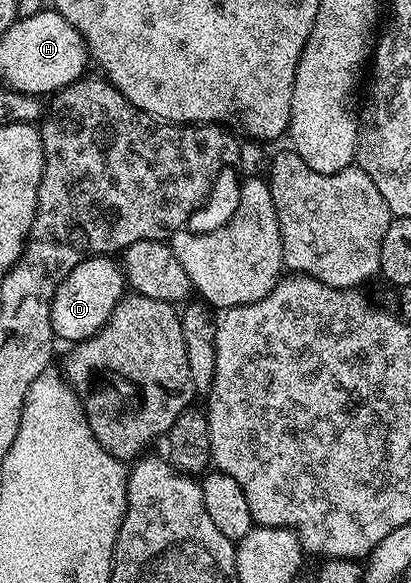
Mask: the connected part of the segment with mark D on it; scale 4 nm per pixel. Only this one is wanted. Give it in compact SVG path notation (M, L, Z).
M92 254L80 261L58 286L52 299L50 318L52 334L57 341L79 342L88 340L110 318L114 306L126 294L124 270L104 254Z

